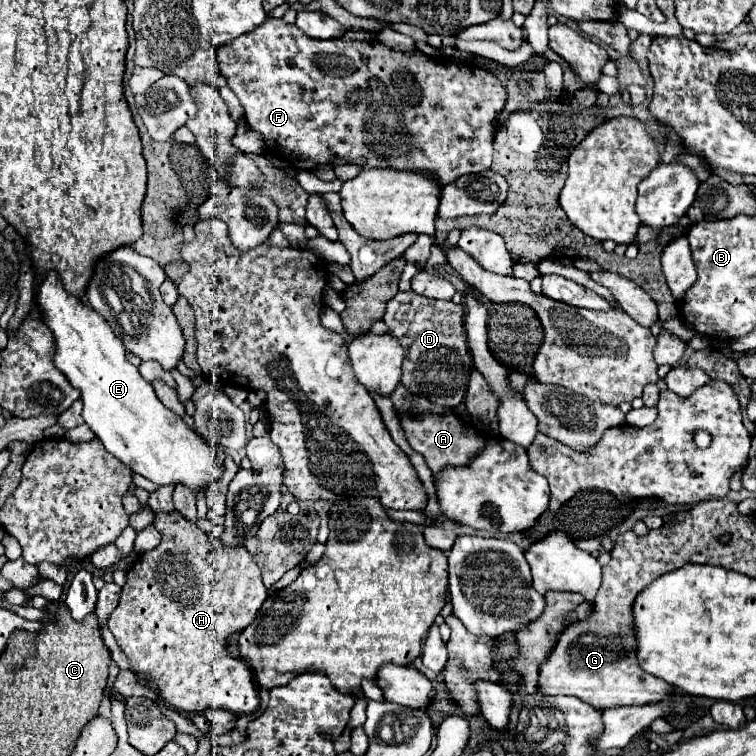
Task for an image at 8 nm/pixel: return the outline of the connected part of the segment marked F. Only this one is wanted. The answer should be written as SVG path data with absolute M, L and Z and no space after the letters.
M268 16L258 28L218 48L220 72L244 106L252 130L264 136L270 154L280 154L292 168L308 170L318 164L360 164L362 168L432 170L440 184L462 174L486 172L492 164L496 118L506 104L500 80L468 62L436 60L424 52L396 52L382 42L314 40L296 24Z

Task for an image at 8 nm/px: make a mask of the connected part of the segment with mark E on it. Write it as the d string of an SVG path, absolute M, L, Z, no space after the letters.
M46 272L44 278L34 288L34 306L54 336L54 364L80 390L84 402L82 418L104 448L158 486L184 484L200 492L218 482L222 472L216 466L214 448L194 430L188 430L184 420L158 400L152 384L128 362L126 346L118 340L108 320L66 292L58 272Z

